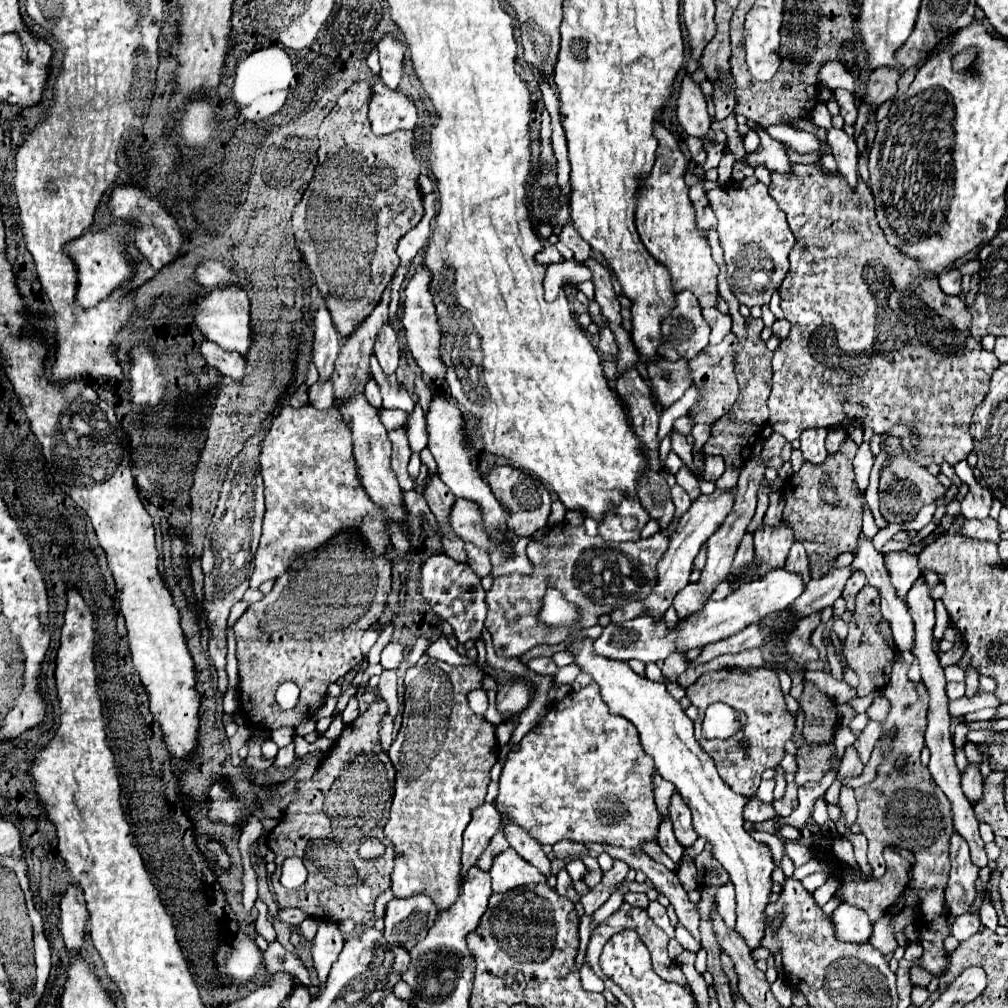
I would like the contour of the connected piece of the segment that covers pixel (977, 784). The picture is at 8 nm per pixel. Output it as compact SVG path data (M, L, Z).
M968 764L962 772L962 790L966 798L974 804L978 796L982 796L982 774L978 764Z

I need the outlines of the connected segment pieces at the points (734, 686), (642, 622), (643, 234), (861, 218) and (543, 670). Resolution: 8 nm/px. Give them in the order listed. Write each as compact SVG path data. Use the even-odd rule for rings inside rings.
M722 668L722 670L710 670L702 674L694 684L692 690L686 690L686 698L698 706L700 714L694 722L696 726L696 740L704 748L706 754L710 754L716 762L718 774L722 780L738 794L752 796L762 780L762 772L768 768L776 768L778 762L784 756L784 744L792 738L794 732L794 716L786 708L784 694L780 690L778 676L768 668ZM724 702L732 706L734 710L740 710L748 716L746 730L746 746L740 746L744 736L740 734L738 740L704 740L702 738L702 720L704 710L714 704Z
M774 568L764 578L754 580L750 584L744 584L742 588L734 590L726 600L714 602L708 600L702 610L690 614L688 618L678 620L672 628L660 618L652 620L650 616L640 616L622 624L608 624L602 632L602 636L594 642L594 650L600 656L610 656L614 660L642 660L642 662L658 662L666 660L666 656L686 650L706 646L710 642L724 640L742 628L758 622L758 616L768 616L774 612L780 612L782 608L788 608L800 594L804 592L804 580L796 572L788 572L786 568Z
M662 124L656 126L654 136L658 138L656 164L646 178L646 184L642 186L642 196L638 196L636 228L640 240L644 242L646 250L668 268L676 292L690 290L700 300L702 308L716 306L720 266L714 262L710 244L702 232L698 232L694 222L694 208L692 200L688 198L688 186L684 182L686 158L678 148L676 138Z
M792 164L792 166L794 166L792 176L772 174L772 184L770 184L770 196L778 202L780 210L786 212L786 218L788 218L790 230L794 232L796 244L790 252L790 270L782 282L782 304L780 304L784 310L784 318L790 320L790 324L792 324L792 330L790 330L790 336L786 340L782 340L780 348L774 352L774 360L772 360L774 386L772 386L770 400L768 400L768 408L770 408L768 424L772 426L774 432L782 434L788 442L794 442L806 428L836 426L840 416L850 418L850 420L854 420L854 418L866 420L872 424L876 434L888 432L890 426L896 422L912 424L920 432L918 452L912 454L912 458L922 466L928 466L932 462L936 462L936 464L948 462L954 466L956 462L964 460L970 454L970 450L974 448L974 438L970 436L972 414L988 392L990 372L994 372L994 368L998 368L996 356L992 352L984 350L982 344L970 336L970 314L966 310L966 304L958 296L946 296L938 286L936 276L930 276L930 274L926 276L924 272L918 270L916 258L912 258L912 256L900 252L896 246L888 244L886 234L882 232L882 228L876 220L874 196L862 180L858 182L858 188L852 190L840 172L826 176L816 166L806 166L806 164Z
M534 658L526 666L538 674L548 674L548 676L554 676L558 672L558 666L550 658Z

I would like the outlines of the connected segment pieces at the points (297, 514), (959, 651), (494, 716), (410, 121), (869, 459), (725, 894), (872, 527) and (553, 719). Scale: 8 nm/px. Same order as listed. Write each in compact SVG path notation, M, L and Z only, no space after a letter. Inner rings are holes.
M312 404L292 408L282 406L274 416L266 438L260 446L260 474L264 480L264 494L266 494L266 514L264 514L264 528L262 538L254 556L256 568L250 576L250 590L258 590L262 582L276 580L278 576L286 574L290 564L328 540L332 540L340 532L360 532L366 546L376 556L388 556L392 552L390 532L388 532L388 518L386 512L366 496L366 490L360 484L354 456L352 456L352 440L350 430L342 422L342 416L336 406L328 410L318 410Z
M933 638L933 647L939 658L939 663L942 668L945 669L946 667L955 664L958 660L960 660L960 658L962 658L966 649L966 647L963 645L965 644L962 642L962 640L958 640L955 642L952 649L947 652L942 652L939 649L939 643L935 638Z
M494 690L487 692L489 707L483 717L484 717L484 719L488 720L488 722L490 722L492 725L497 727L504 720L504 715L500 714L497 711L497 709L494 705L494 698L492 698L492 691L494 691Z
M376 49L368 54L368 66L374 74L372 78L372 100L370 100L370 122L376 134L390 134L396 130L418 128L416 104L402 92L390 90L379 78L380 64Z
M870 427L863 428L863 440L860 444L860 450L856 452L854 458L854 472L856 472L856 486L864 490L868 486L868 476L874 464L874 456L870 450L870 441L873 437L873 431Z
M730 882L718 888L716 912L722 916L728 928L736 926L736 898L734 898L734 886Z
M868 506L864 508L864 530L862 532L866 534L866 538L874 538L874 534L878 532L878 526L874 524L874 518Z
M592 682L590 686L586 686L580 692L572 692L566 698L562 698L560 702L554 702L554 706L548 710L548 714L538 722L536 728L532 728L520 742L518 750L508 752L508 758L504 762L504 770L500 776L500 794L494 802L496 810L500 814L504 814L512 824L520 826L522 830L526 830L534 840L538 840L540 844L556 844L562 840L572 840L572 842L600 842L600 844L610 844L610 846L620 846L620 848L628 848L632 852L642 852L642 844L644 842L656 842L656 834L658 834L658 826L660 826L660 814L656 810L654 804L654 776L656 776L656 768L654 768L654 760L650 760L650 756L646 752L642 752L640 740L638 740L638 730L622 716L614 716L608 712L606 704L602 704L598 686Z

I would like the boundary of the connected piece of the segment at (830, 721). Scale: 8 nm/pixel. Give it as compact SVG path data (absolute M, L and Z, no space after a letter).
M804 682L804 694L800 698L800 706L806 712L804 738L808 742L828 742L838 726L836 704L818 690L814 682Z

